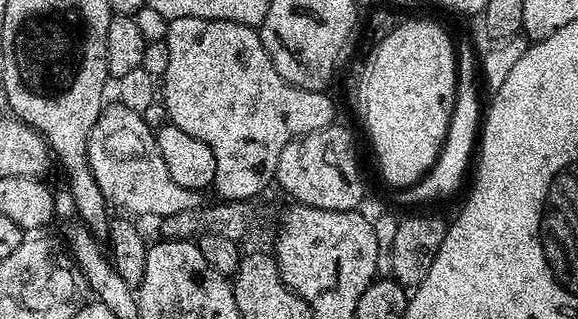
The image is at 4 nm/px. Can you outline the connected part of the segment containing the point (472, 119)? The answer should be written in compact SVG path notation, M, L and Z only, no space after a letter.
M457 35L454 40L454 53L457 59L456 101L453 104L452 117L449 120L448 133L441 146L441 153L429 172L404 190L405 201L409 205L425 205L433 201L441 201L449 196L461 183L463 175L471 165L473 154L479 137L481 126L481 106L479 107L479 91L475 83L477 79L477 55L470 39L465 35Z

